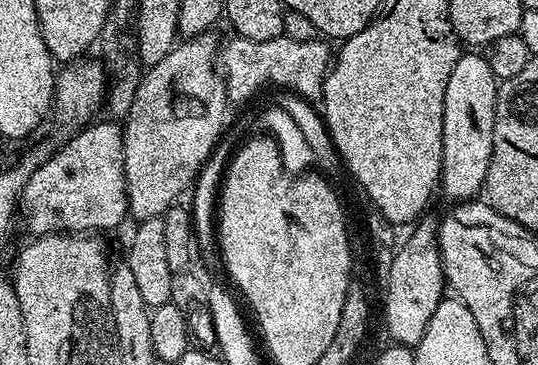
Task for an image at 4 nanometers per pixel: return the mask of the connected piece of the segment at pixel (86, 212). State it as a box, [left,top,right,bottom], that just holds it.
[17,119,130,237]

